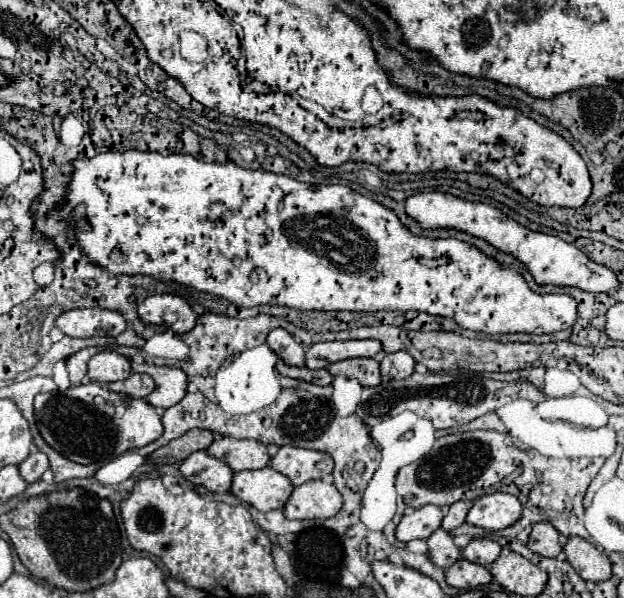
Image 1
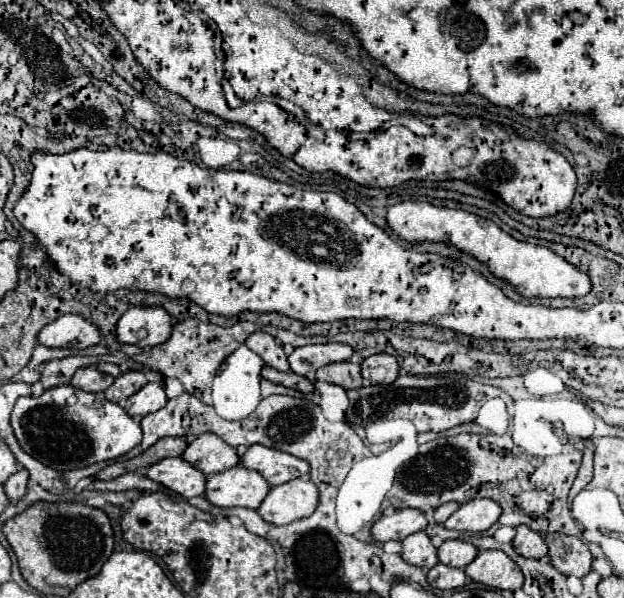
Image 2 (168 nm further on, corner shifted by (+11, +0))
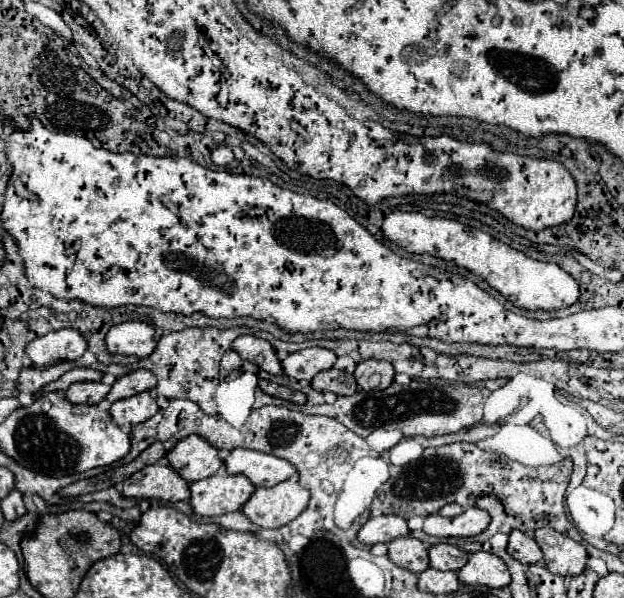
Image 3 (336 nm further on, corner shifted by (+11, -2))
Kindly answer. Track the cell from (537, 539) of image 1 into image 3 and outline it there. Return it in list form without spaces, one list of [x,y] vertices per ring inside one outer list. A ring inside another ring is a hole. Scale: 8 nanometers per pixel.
[[[511,531],[509,533],[507,551],[513,559],[517,559],[521,563],[539,563],[539,561],[543,561],[543,553],[541,553],[539,545],[535,543],[535,539],[529,537],[527,533],[521,533],[521,531]]]

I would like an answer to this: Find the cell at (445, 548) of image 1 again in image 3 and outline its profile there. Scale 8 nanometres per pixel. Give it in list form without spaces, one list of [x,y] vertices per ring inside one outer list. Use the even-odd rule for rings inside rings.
[[[413,537],[393,539],[387,547],[387,555],[395,565],[409,569],[417,575],[429,567],[427,547],[419,539],[413,539]]]

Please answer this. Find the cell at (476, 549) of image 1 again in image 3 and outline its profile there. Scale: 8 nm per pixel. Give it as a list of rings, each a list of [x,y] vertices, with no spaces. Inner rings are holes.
[[[439,543],[429,549],[429,565],[439,571],[459,571],[467,563],[467,553],[455,545]]]

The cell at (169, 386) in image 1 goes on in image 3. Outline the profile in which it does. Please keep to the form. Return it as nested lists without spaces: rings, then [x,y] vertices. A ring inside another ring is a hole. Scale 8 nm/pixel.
[[[139,393],[121,401],[115,401],[109,409],[113,421],[121,427],[121,429],[129,429],[131,425],[143,423],[149,417],[153,417],[159,411],[155,399],[151,399],[149,393]]]

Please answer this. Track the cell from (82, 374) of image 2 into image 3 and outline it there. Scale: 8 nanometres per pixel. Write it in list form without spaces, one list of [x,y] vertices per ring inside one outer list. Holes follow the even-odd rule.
[[[85,381],[85,383],[73,383],[67,391],[65,391],[65,397],[69,399],[69,403],[87,403],[87,405],[97,405],[105,399],[105,395],[109,393],[109,385],[103,385],[103,383],[91,383],[91,381]]]

